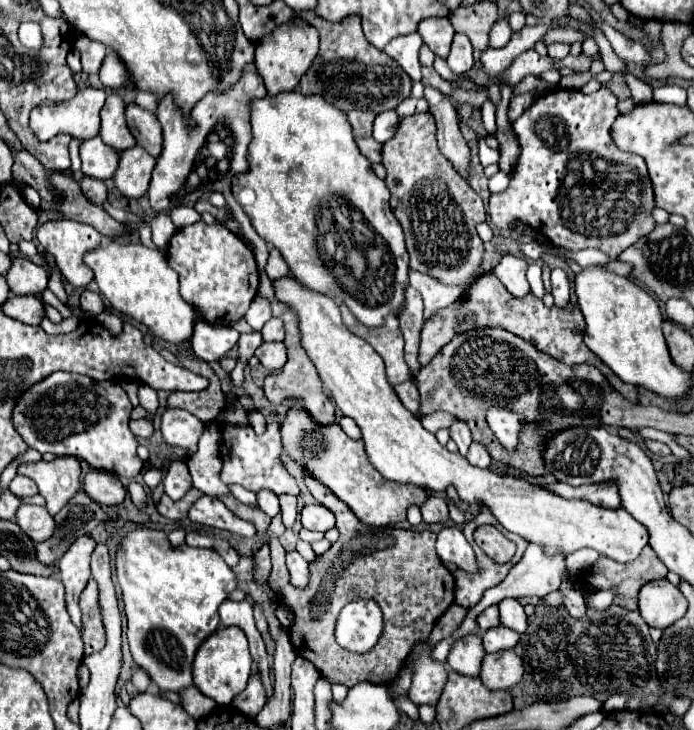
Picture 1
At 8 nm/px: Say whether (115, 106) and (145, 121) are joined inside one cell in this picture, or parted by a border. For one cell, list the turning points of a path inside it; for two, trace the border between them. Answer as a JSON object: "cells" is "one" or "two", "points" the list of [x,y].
{"cells":"two","points":[[128,102],[125,116],[127,126],[129,127],[131,134],[133,134],[133,136],[136,138],[136,145]]}

